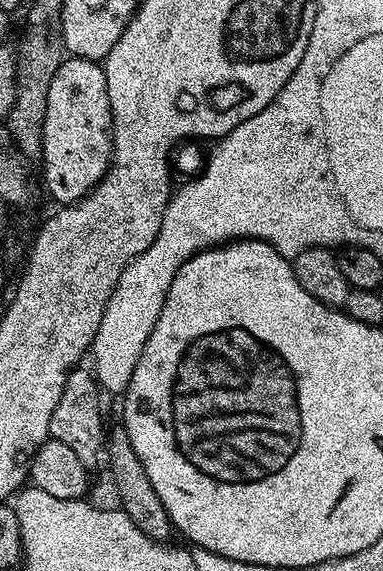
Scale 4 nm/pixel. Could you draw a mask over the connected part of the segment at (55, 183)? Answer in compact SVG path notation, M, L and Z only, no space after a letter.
M78 58L64 59L63 64L53 74L53 82L49 82L49 102L45 110L45 126L43 127L43 176L41 172L41 184L47 187L47 192L56 201L56 205L74 204L75 201L83 197L86 192L92 192L99 185L99 180L107 172L107 167L111 165L111 107L109 106L109 90L105 86L105 74L102 67L94 60L80 60Z

